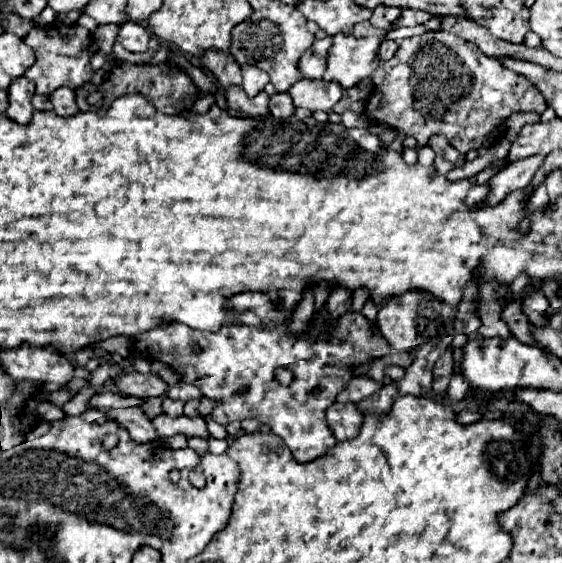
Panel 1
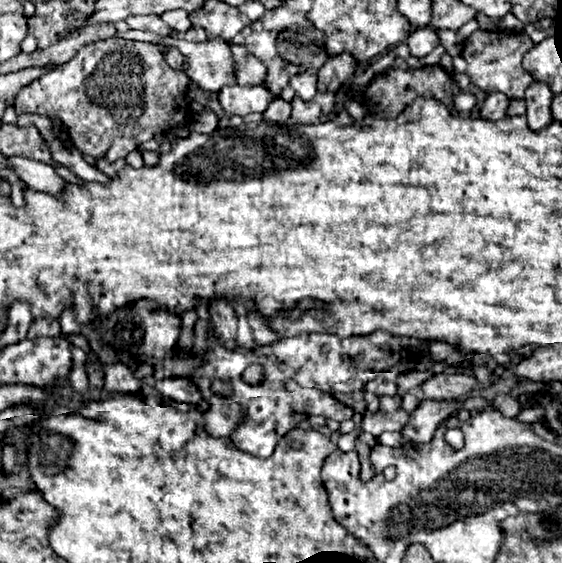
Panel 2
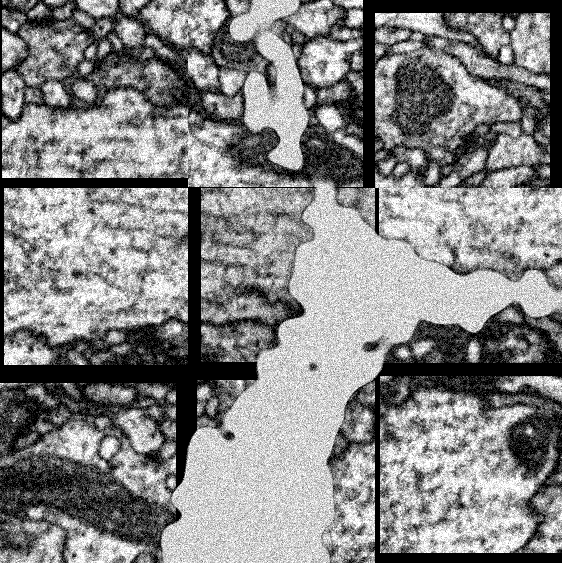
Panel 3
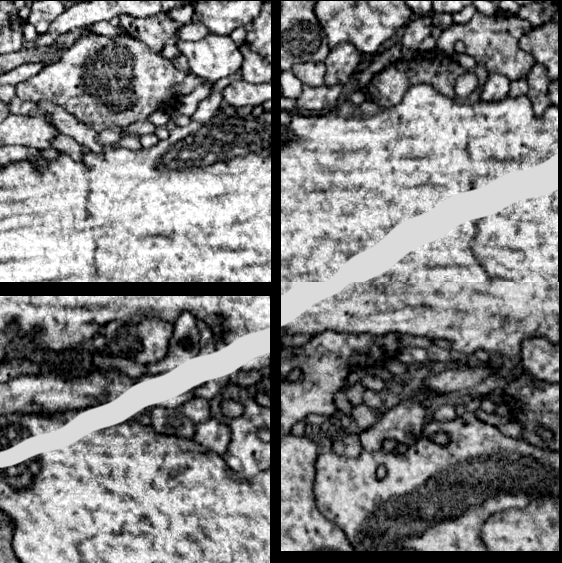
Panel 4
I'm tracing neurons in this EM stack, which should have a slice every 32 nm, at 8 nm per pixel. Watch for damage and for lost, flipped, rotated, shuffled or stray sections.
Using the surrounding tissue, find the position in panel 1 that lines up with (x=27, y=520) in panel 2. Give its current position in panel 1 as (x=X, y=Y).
(x=536, y=525)

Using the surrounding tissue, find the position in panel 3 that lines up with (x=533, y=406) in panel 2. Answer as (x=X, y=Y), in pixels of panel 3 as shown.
(x=29, y=415)

